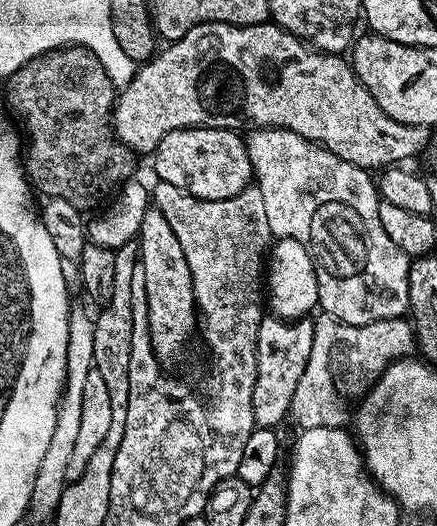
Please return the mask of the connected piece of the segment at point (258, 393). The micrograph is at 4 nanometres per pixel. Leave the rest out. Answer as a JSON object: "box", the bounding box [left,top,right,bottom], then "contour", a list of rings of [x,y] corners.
{"box":[253,315,313,429],"contour":[[[266,315],[257,334],[257,373],[253,384],[255,423],[260,429],[274,429],[290,415],[293,394],[307,366],[313,345],[312,319],[286,320]]]}

